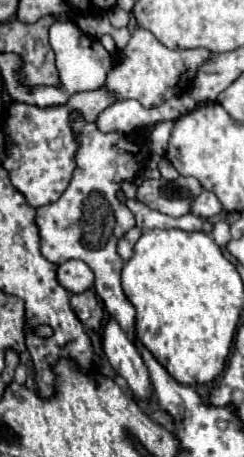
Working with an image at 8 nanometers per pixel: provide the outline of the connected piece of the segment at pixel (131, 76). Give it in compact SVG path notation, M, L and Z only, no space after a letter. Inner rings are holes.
M145 28L133 30L127 48L123 48L123 54L127 56L127 60L115 64L113 70L107 74L107 90L115 92L117 100L135 98L143 106L161 104L173 96L179 96L179 92L187 88L195 78L197 68L207 58L211 58L211 52L205 48L189 48L189 50L167 48ZM183 74L187 74L187 78Z

